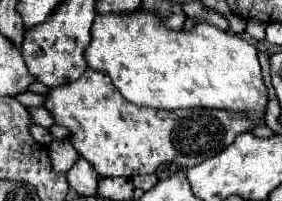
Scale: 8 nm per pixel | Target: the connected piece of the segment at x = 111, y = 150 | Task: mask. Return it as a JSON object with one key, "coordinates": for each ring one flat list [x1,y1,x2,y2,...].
{"coordinates":[[86,70,76,82,46,92,44,108,52,114,54,124,70,130,72,146,82,158,94,164,100,176,132,178,136,174,154,174,166,162,196,166,254,126,244,116,226,110,192,108,166,112,136,106,124,100,116,86,112,86,112,80,98,70]]}

